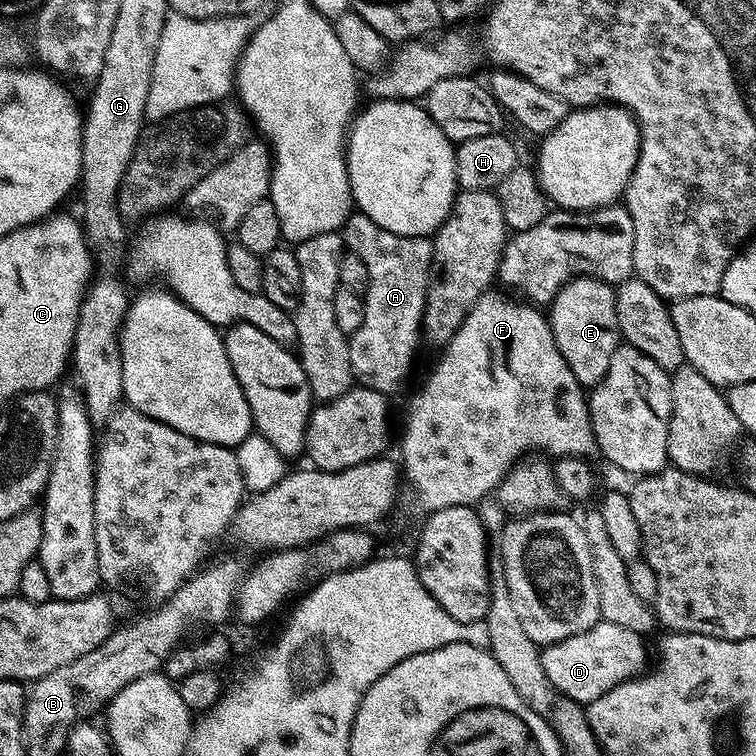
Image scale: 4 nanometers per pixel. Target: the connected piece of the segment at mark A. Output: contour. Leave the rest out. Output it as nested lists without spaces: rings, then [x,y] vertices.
[[[356,210],[342,229],[344,247],[366,262],[368,288],[362,293],[362,326],[347,337],[346,364],[363,387],[393,394],[412,372],[416,351],[422,345],[424,303],[428,272],[432,268],[432,241],[426,236],[399,236]]]

